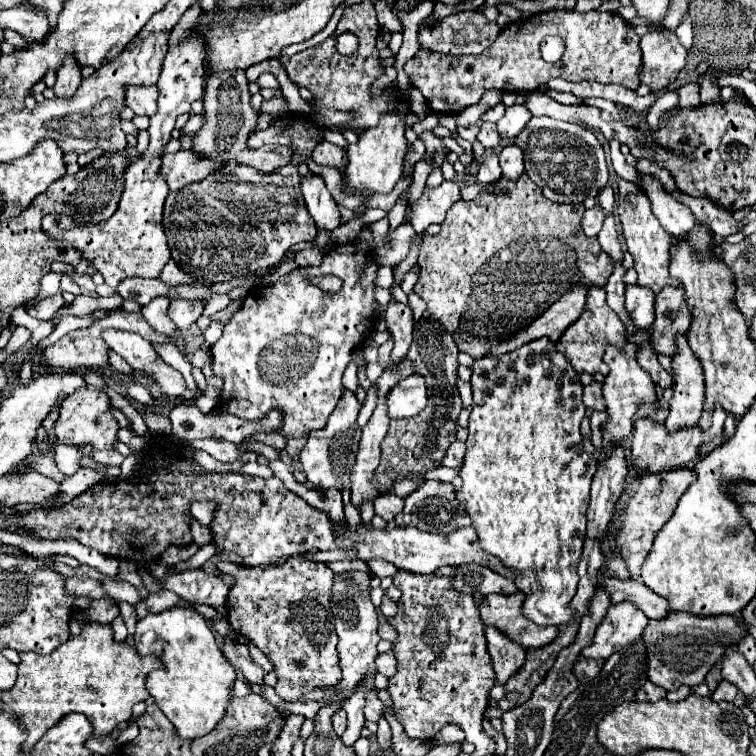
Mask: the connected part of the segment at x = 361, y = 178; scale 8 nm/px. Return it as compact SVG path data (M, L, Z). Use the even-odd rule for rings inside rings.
M398 88L398 98L394 102L388 102L388 110L382 112L382 120L378 122L376 128L366 128L358 134L358 142L350 144L346 148L348 152L348 168L346 168L346 176L348 176L348 184L354 190L372 190L372 192L390 192L394 188L394 184L400 180L402 176L402 162L408 150L408 142L404 138L404 116L408 114L412 102L410 96L406 94L406 90Z

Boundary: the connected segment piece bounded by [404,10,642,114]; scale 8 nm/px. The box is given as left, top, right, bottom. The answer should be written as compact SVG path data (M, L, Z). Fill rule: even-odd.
M550 10L506 26L498 40L478 56L446 56L419 50L406 62L404 70L434 112L458 114L462 108L476 104L486 90L534 92L544 88L554 76L564 76L568 82L594 80L636 90L640 86L638 68L642 68L638 40L634 28L616 12L578 14L576 10ZM548 35L564 38L564 58L556 64L548 64L540 56L540 42Z

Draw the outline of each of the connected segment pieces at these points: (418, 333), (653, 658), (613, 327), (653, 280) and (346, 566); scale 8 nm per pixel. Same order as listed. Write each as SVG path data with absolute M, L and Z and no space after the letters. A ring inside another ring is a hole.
M420 318L420 320L414 322L414 344L410 346L408 354L410 354L410 360L414 360L416 370L426 378L426 384L430 388L430 398L428 398L428 406L418 416L402 418L402 420L390 420L388 434L382 440L382 456L380 456L380 466L378 466L378 474L376 474L378 482L386 488L390 488L390 484L396 484L396 482L390 482L390 478L384 474L386 466L394 468L400 474L400 480L408 478L408 474L410 474L410 480L424 480L422 474L430 468L436 468L440 458L446 454L448 446L456 440L456 420L458 420L458 414L462 410L462 400L460 400L460 394L458 394L458 388L456 388L458 348L456 348L456 342L454 342L452 334L446 332L446 328L442 328L442 324L438 324L438 320Z
M672 612L664 620L650 620L644 632L648 646L648 678L662 688L676 690L678 686L698 686L708 670L722 658L730 642L738 644L746 632L736 616L690 616L690 612Z
M590 288L588 290L588 300L586 308L582 310L582 316L566 328L562 338L556 342L556 350L560 350L576 368L576 372L586 372L586 374L608 374L608 366L602 362L604 348L608 344L622 346L624 344L624 324L618 318L618 314L606 304L606 290L602 288Z
M632 190L618 198L618 218L622 222L622 234L626 240L626 250L634 258L634 268L638 272L638 286L648 286L654 294L658 294L664 286L678 286L678 280L670 278L670 248L678 242L658 224L658 218L650 210L650 200L640 190Z
M336 560L336 562L326 562L328 568L332 568L336 574L344 572L344 570L362 570L366 574L370 574L370 568L366 562L362 560Z

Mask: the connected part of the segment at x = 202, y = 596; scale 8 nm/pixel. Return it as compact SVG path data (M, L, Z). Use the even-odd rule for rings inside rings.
M186 570L182 574L170 574L162 580L158 580L162 588L168 588L176 592L186 602L198 602L198 604L224 604L228 586L218 576L210 576L204 570Z

